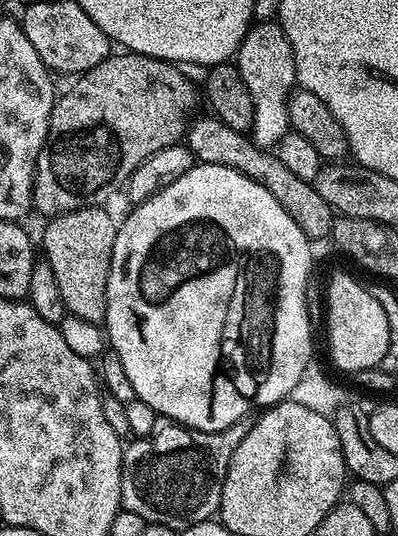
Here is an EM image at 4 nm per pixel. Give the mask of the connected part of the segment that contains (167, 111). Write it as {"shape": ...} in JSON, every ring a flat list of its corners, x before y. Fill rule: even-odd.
{"shape":[[131,53,109,54,94,69,84,72,68,92,52,106,48,136,38,153,36,176,32,182,32,206,43,217,65,215,79,207,107,204,104,190,111,183,127,184,128,178,158,149,181,142,186,135,184,110,192,103,192,87,181,68,167,59]]}

